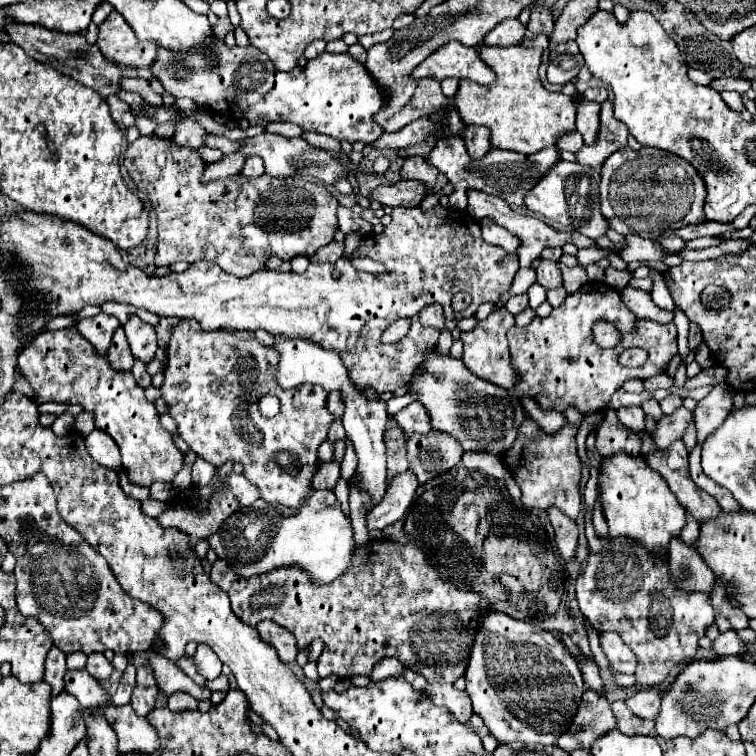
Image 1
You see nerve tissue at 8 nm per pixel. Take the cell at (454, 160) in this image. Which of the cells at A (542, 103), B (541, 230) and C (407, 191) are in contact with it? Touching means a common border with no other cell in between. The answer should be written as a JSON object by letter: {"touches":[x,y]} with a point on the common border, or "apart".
{"A":{"touches":[521,152]},"B":{"touches":[494,196]},"C":"apart"}

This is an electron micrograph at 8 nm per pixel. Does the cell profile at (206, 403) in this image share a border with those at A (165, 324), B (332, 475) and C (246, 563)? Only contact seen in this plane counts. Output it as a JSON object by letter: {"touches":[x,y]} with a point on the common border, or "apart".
{"A":{"touches":[169,333]},"B":{"touches":[312,478]},"C":{"touches":[285,508]}}

